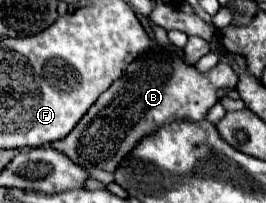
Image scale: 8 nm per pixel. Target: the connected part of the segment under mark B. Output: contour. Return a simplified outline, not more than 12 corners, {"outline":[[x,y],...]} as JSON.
{"outline":[[154,42],[50,146],[114,172],[170,120],[202,120],[236,72]]}

